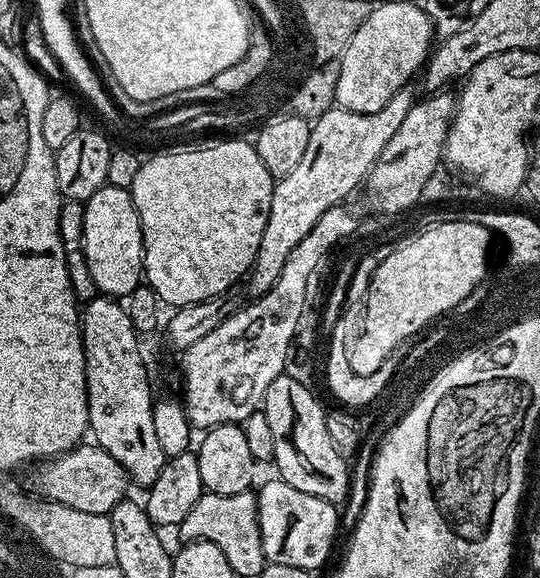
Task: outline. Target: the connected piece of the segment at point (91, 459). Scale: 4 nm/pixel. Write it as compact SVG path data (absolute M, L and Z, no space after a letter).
M82 442L60 456L51 457L39 463L35 468L37 470L34 476L36 482L34 486L37 493L43 499L61 503L74 508L74 510L81 510L82 512L89 512L91 514L100 513L108 515L120 500L125 499L127 495L126 490L130 488L130 481L125 474L123 466L94 442Z

